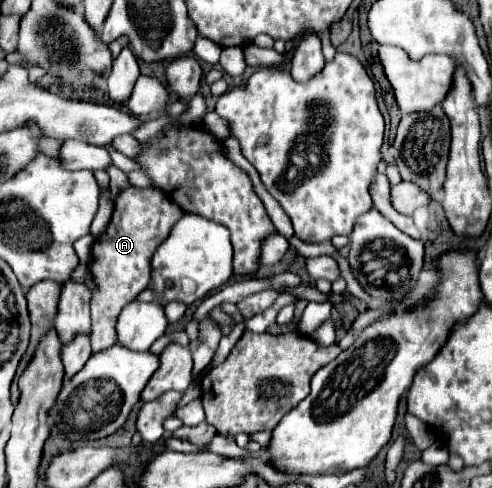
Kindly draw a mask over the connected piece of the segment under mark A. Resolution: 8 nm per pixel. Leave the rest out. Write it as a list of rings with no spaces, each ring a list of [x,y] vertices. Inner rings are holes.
[[[127,187],[119,193],[111,223],[95,239],[91,249],[93,261],[89,269],[99,287],[91,297],[91,347],[95,353],[115,345],[115,319],[121,309],[149,285],[149,261],[155,249],[169,237],[179,217],[183,217],[183,213],[153,187]]]

